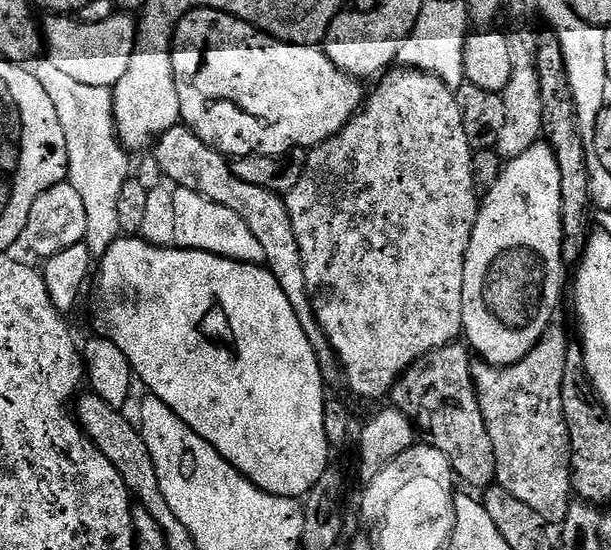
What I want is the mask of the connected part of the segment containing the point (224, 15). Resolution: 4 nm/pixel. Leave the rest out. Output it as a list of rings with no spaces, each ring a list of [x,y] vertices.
[[[196,8],[185,14],[176,24],[172,34],[172,70],[174,82],[178,90],[178,106],[180,107],[180,119],[183,127],[188,128],[203,144],[209,144],[214,151],[225,158],[237,156],[287,156],[297,150],[311,150],[317,144],[326,142],[334,134],[338,134],[347,126],[351,116],[355,116],[360,110],[361,104],[366,99],[366,88],[361,81],[354,76],[347,76],[339,72],[328,57],[319,47],[307,44],[289,44],[287,40],[278,40],[275,36],[269,36],[267,32],[259,32],[253,24],[239,20],[237,16],[231,16],[229,12],[220,12],[217,8]]]

